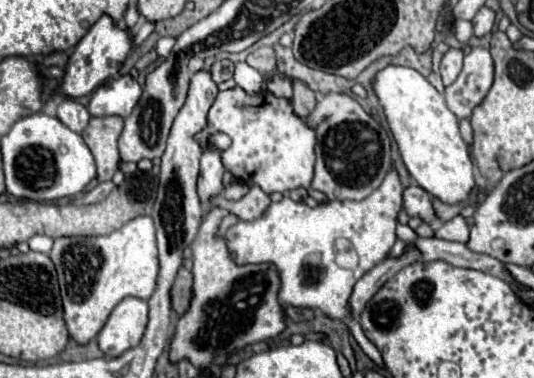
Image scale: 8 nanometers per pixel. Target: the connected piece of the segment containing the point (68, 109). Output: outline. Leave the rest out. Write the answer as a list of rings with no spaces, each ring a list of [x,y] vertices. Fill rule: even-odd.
[[[64,99],[60,105],[58,105],[58,119],[70,127],[72,131],[76,133],[82,133],[82,129],[88,125],[90,121],[90,113],[84,105],[80,105],[78,101],[72,101],[72,99]]]

